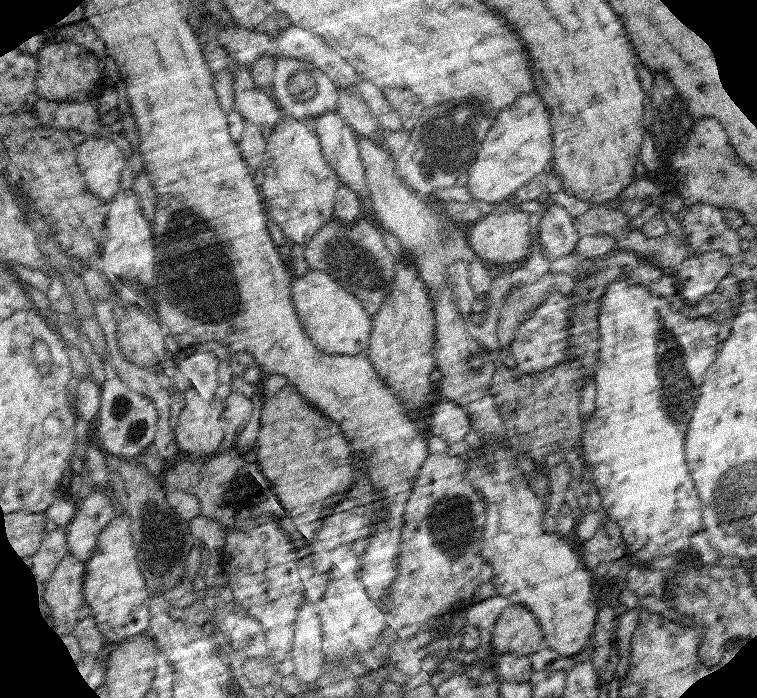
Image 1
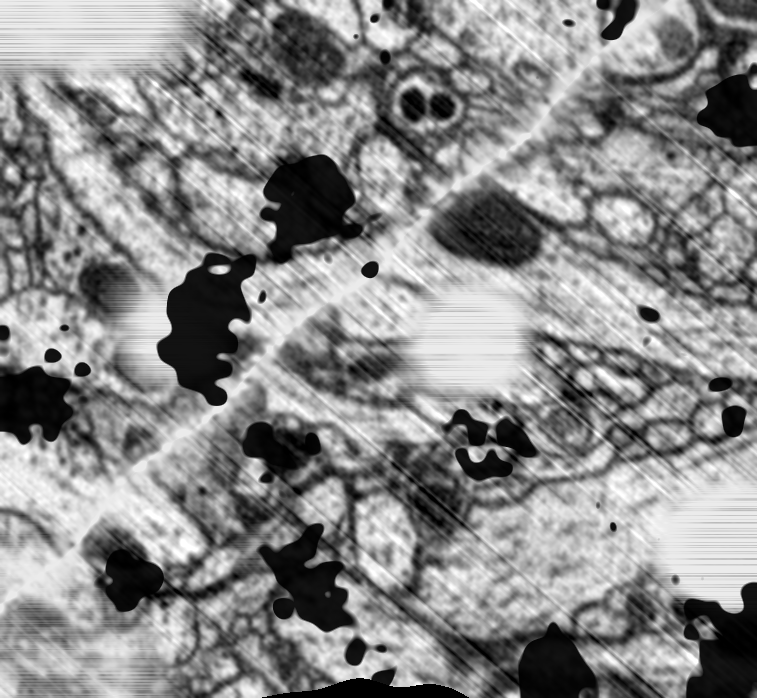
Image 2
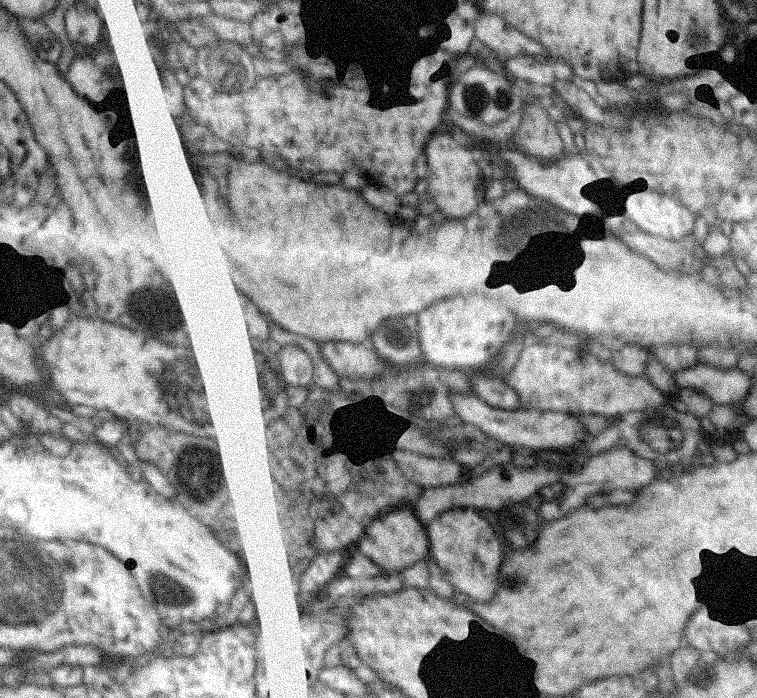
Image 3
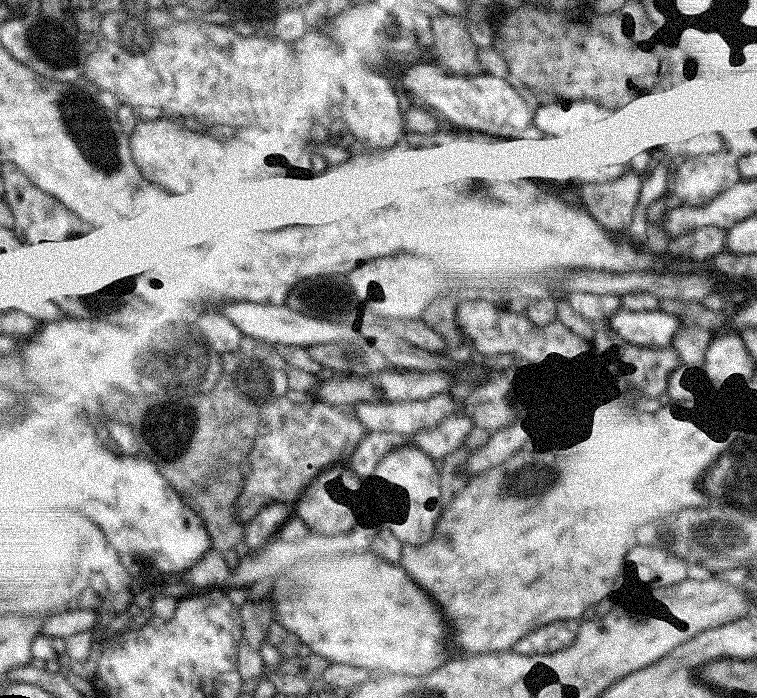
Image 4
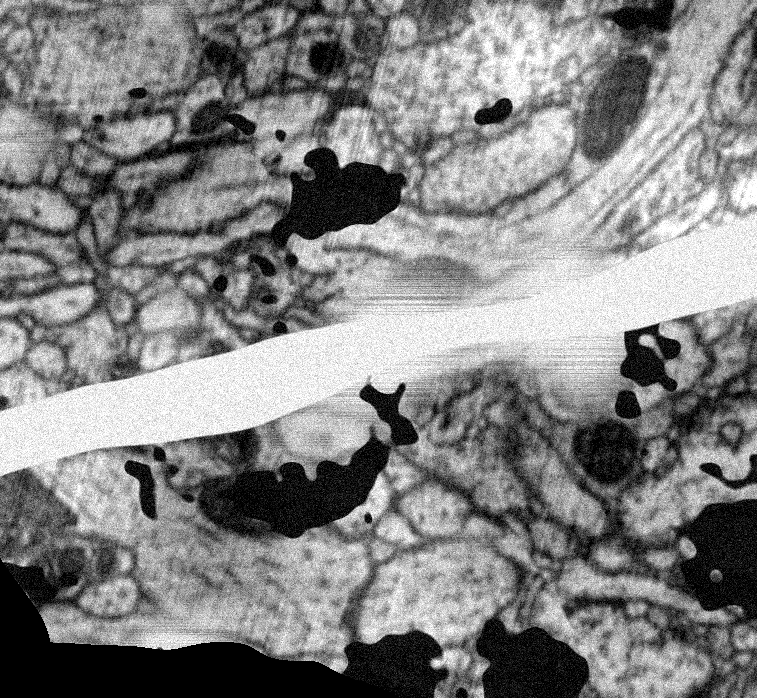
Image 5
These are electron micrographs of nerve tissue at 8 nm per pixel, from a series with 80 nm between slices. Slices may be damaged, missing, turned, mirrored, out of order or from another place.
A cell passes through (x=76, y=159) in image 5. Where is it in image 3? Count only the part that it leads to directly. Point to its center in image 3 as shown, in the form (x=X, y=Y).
(x=671, y=255)

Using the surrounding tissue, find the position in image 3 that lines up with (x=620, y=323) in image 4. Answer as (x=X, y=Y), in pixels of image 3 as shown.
(x=706, y=377)

